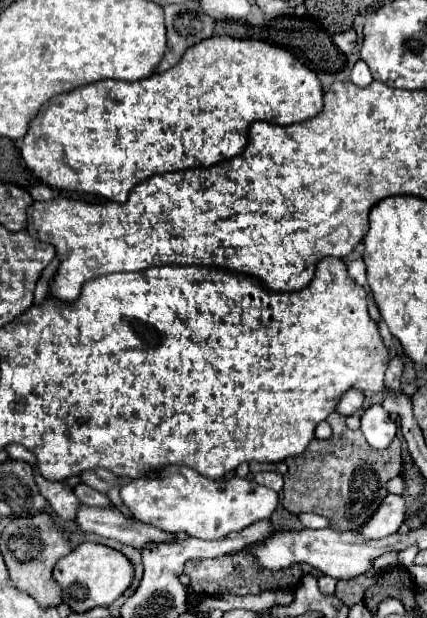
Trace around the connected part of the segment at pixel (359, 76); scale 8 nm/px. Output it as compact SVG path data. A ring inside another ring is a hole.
M357 60L357 64L353 66L353 70L351 70L351 82L355 86L369 86L373 82L369 66L363 60Z

